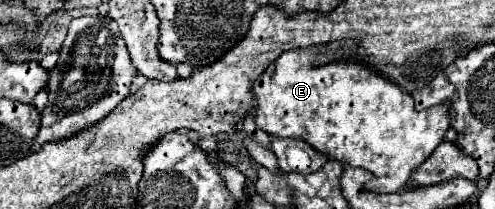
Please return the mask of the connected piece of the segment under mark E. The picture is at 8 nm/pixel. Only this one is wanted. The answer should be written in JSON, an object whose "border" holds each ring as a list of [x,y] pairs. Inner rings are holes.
{"border":[[[310,47],[302,51],[282,53],[276,63],[272,63],[270,69],[266,69],[266,73],[254,83],[254,97],[258,101],[254,117],[256,127],[272,137],[302,139],[316,151],[340,161],[342,165],[362,167],[370,171],[372,179],[364,183],[364,191],[394,193],[404,189],[410,173],[420,167],[428,159],[428,155],[442,143],[442,137],[450,127],[448,105],[444,103],[424,111],[416,111],[414,99],[404,89],[362,63],[338,61],[322,67],[312,67],[312,59],[318,57],[322,49],[324,47]]]}

